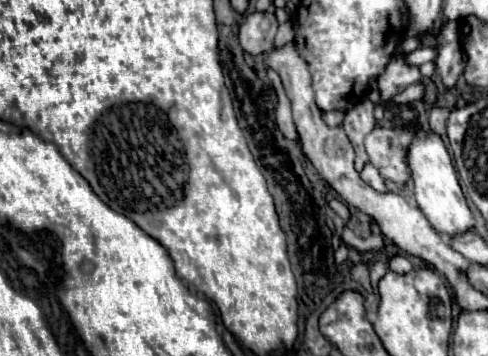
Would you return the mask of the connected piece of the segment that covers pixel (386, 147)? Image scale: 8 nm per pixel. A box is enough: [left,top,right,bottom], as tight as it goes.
[364,127,408,183]

